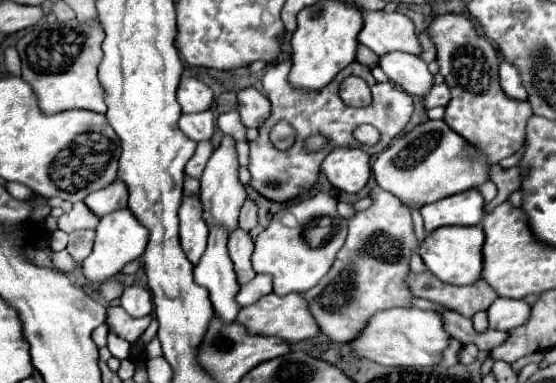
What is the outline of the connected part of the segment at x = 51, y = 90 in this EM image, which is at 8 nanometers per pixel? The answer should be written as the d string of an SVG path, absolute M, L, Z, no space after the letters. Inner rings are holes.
M71 20L67 24L41 22L17 42L17 52L23 62L21 78L33 88L43 114L57 114L73 108L99 114L107 112L103 88L97 80L97 66L103 60L103 38L105 34L99 24L81 24L79 20Z

